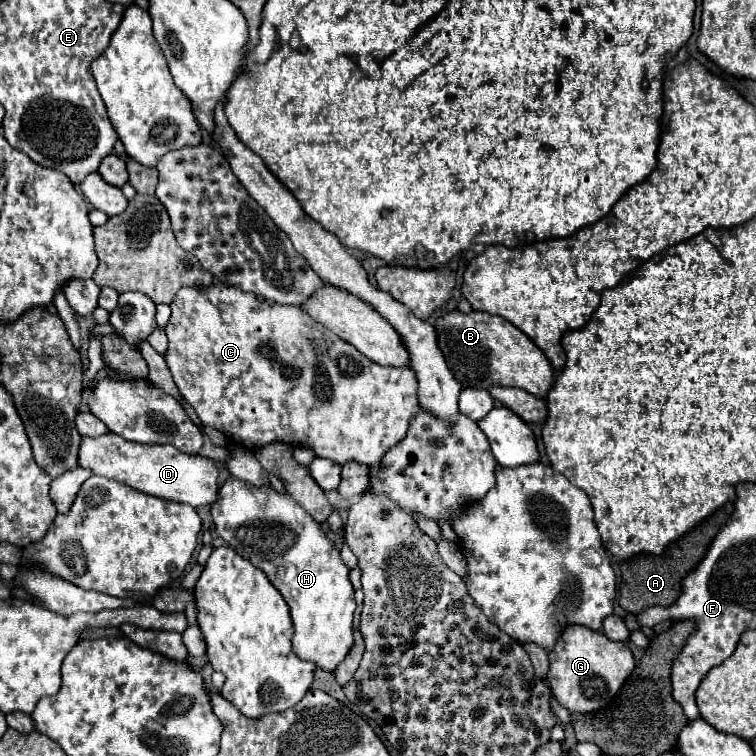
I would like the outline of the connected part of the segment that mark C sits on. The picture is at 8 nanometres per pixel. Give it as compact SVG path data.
M215 283L209 287L183 287L181 291L177 291L173 303L171 303L171 321L167 325L167 337L169 337L169 349L165 353L165 361L167 367L173 375L173 381L179 389L179 393L193 405L195 413L199 415L203 425L215 427L217 431L221 431L225 437L229 437L235 443L241 443L243 447L257 451L263 445L269 445L273 441L283 441L295 447L311 447L315 451L317 457L327 457L333 459L335 463L347 463L347 461L357 461L357 463L365 463L371 469L379 471L383 467L383 457L385 451L393 449L393 445L397 445L409 429L409 423L413 419L413 415L417 415L419 411L419 403L417 403L417 381L415 381L415 373L409 367L383 367L373 363L371 359L367 359L365 355L361 355L353 345L349 345L347 341L339 339L335 333L331 333L327 327L319 325L317 321L313 321L305 311L301 311L301 307L295 305L281 305L269 299L259 299L253 293L245 293L241 287L233 287L233 285L223 285L223 283Z

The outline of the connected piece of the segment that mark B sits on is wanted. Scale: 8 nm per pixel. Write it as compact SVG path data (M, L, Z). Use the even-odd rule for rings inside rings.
M447 311L435 321L435 333L439 349L461 387L519 387L543 399L553 385L553 367L547 357L529 337L503 317L485 311Z

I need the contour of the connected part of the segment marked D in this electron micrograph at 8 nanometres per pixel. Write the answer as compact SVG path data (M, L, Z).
M113 433L97 439L85 437L79 447L79 465L85 469L89 467L95 475L117 479L141 493L175 503L187 503L195 509L213 505L219 497L219 469L215 461L201 455L181 453L173 445L141 445L125 441Z

